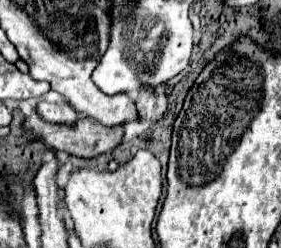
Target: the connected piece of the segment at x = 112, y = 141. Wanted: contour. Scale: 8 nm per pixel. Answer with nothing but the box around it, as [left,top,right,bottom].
[25,113,123,157]

